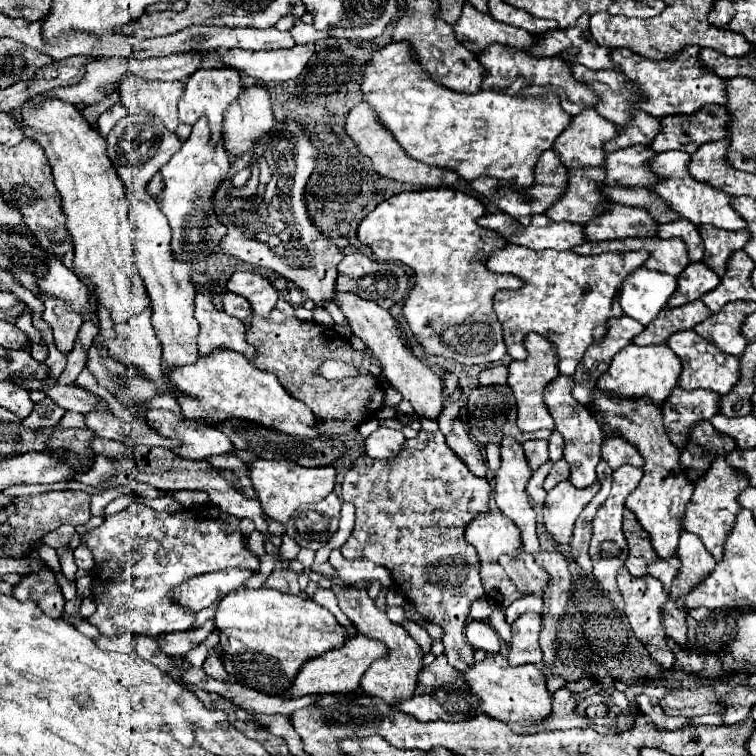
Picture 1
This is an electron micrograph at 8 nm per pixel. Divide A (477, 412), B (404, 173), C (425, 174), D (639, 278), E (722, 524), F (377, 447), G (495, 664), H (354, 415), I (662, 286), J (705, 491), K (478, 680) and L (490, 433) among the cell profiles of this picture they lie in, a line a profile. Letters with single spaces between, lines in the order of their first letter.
A L
B C
D I
E J
F
G K
H

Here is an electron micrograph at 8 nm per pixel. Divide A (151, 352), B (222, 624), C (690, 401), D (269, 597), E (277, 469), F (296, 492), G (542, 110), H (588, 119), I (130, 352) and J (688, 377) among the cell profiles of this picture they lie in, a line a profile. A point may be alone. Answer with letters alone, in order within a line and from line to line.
A I
B D
C
E F
G
H
J

